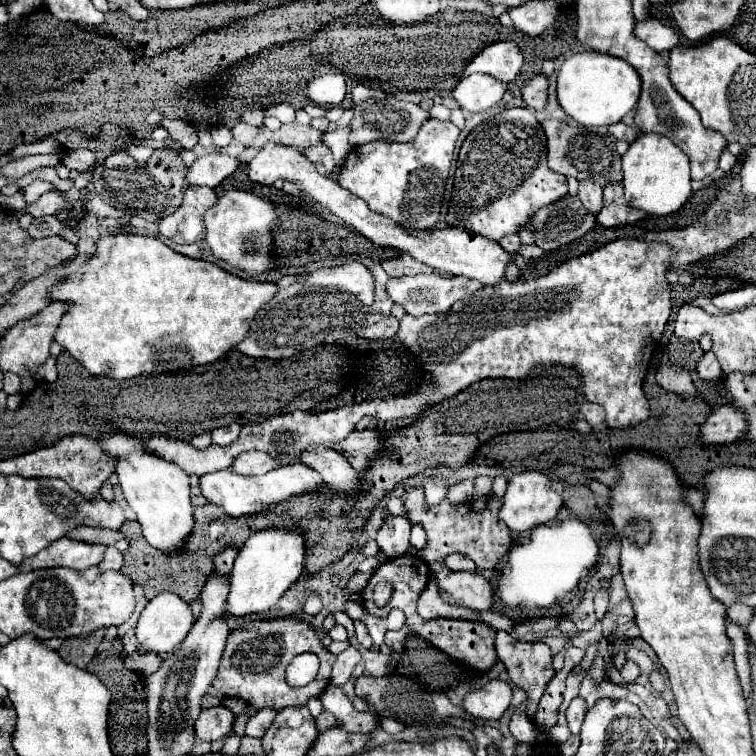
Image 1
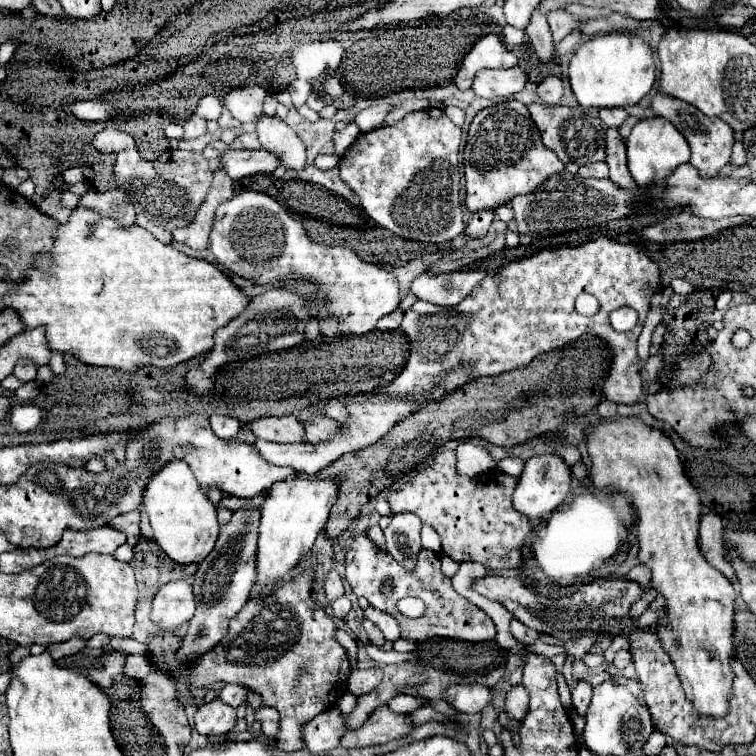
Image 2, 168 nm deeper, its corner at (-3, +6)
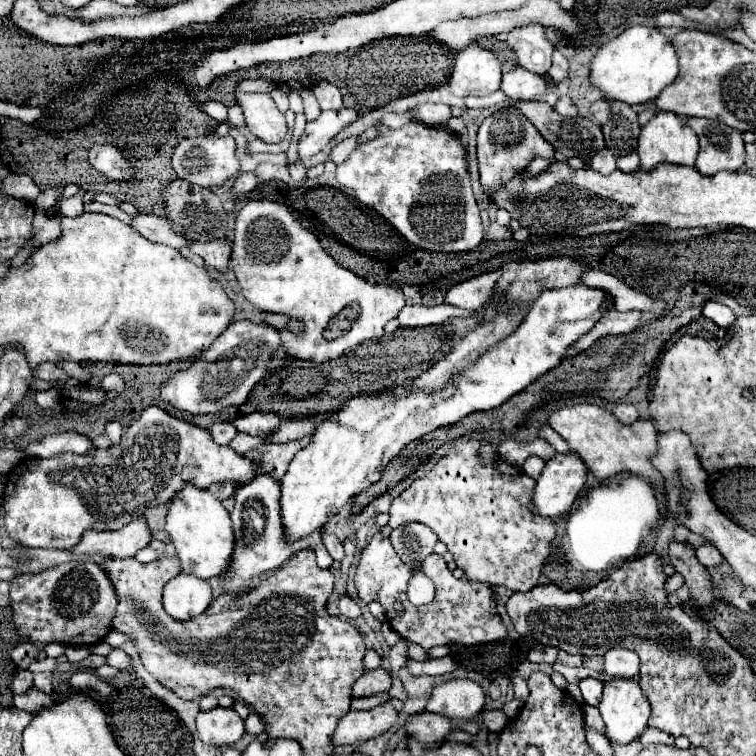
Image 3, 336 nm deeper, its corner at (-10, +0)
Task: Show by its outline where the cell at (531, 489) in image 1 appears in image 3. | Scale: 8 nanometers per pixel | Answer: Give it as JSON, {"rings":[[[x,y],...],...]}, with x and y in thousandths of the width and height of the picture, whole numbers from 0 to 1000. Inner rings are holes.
{"rings":[[[754,597],[749,602],[735,599],[728,610],[722,610],[722,618],[720,618],[714,634],[709,636],[704,663],[712,673],[712,679],[717,684],[741,684],[741,681],[751,679],[762,655],[767,652],[767,647],[775,639],[775,628],[778,628],[778,618],[775,618],[775,612],[770,610],[770,604],[765,599],[759,599],[759,597]]]}

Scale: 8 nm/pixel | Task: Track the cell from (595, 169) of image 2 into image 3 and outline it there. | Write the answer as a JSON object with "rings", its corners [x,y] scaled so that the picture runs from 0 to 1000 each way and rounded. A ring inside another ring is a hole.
{"rings":[[[799,194],[796,200],[791,200],[791,202],[783,208],[780,221],[788,224],[788,226],[794,226],[796,231],[807,231],[807,226],[815,224],[815,213],[812,213],[810,200],[807,200],[804,194]]]}

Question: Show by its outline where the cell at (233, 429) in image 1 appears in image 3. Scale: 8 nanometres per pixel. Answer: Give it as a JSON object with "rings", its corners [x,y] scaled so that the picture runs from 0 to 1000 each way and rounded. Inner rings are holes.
{"rings":[[[286,560],[278,567],[278,575],[288,589],[302,589],[312,578],[312,565],[307,560]]]}

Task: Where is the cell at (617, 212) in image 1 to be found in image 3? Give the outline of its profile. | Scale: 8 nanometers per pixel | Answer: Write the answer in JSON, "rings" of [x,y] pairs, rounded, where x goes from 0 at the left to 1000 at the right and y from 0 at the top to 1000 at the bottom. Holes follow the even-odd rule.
{"rings":[[[804,131],[807,136],[807,160],[796,165],[802,194],[810,197],[815,216],[823,226],[841,226],[847,221],[847,210],[841,202],[841,184],[847,179],[847,163],[841,144],[831,136],[817,136]]]}

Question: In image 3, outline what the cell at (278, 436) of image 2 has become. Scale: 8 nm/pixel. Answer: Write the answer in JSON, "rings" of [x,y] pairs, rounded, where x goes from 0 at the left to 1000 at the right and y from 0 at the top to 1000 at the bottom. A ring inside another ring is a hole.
{"rings":[[[347,544],[328,546],[328,549],[320,549],[320,552],[310,554],[310,565],[317,573],[339,575],[339,578],[347,578],[347,581],[352,581],[360,573],[365,573],[368,562],[370,562],[368,549],[362,549],[362,546],[347,546]]]}

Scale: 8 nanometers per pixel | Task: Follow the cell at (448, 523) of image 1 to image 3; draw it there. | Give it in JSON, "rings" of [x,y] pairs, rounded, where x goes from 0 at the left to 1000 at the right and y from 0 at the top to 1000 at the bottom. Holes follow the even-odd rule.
{"rings":[[[611,581],[603,586],[603,594],[593,597],[563,631],[545,636],[540,647],[534,647],[517,667],[515,675],[515,692],[519,700],[556,689],[566,694],[579,713],[593,724],[601,734],[603,747],[624,766],[648,774],[667,774],[677,782],[698,782],[701,776],[712,774],[717,747],[730,731],[730,716],[735,710],[735,694],[730,687],[704,681],[698,676],[698,660],[704,657],[704,642],[709,639],[698,631],[688,618],[669,612],[659,599],[648,610],[635,607],[635,591],[651,586],[661,589],[659,581]]]}

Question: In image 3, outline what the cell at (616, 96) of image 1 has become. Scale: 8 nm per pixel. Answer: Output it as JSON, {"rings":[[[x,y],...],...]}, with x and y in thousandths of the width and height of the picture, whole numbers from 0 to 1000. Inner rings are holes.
{"rings":[[[836,33],[815,52],[796,60],[783,78],[780,110],[794,118],[804,131],[847,139],[870,128],[870,123],[886,112],[897,99],[897,75],[886,52],[870,36]]]}

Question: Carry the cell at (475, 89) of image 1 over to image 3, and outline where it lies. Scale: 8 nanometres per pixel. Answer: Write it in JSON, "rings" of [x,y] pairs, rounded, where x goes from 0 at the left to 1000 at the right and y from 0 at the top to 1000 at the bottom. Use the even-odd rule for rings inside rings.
{"rings":[[[680,89],[677,94],[667,97],[661,118],[672,131],[706,134],[706,131],[714,131],[717,123],[722,120],[722,104],[690,89]]]}

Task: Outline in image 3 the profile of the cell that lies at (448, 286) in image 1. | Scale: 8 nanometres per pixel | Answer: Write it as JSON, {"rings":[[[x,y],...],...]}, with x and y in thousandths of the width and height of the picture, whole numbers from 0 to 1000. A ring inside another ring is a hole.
{"rings":[[[651,358],[651,361],[640,361],[640,364],[632,364],[614,374],[601,377],[590,388],[590,401],[611,406],[611,409],[638,406],[648,396],[648,390],[653,390],[653,380],[656,380],[661,364],[664,364],[664,358]]]}

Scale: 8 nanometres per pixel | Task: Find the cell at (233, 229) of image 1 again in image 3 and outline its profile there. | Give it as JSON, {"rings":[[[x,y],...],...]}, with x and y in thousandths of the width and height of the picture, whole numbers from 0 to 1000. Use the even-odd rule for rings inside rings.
{"rings":[[[331,266],[315,279],[304,351],[320,380],[320,390],[336,406],[399,425],[402,443],[390,444],[376,434],[370,438],[372,455],[381,459],[389,472],[415,480],[439,478],[479,451],[505,446],[508,430],[534,406],[534,390],[526,380],[492,377],[447,351],[426,329],[423,319],[394,295],[384,276],[360,266]],[[466,401],[476,406],[476,417],[466,433],[447,448],[431,451],[426,440],[437,422]]]}

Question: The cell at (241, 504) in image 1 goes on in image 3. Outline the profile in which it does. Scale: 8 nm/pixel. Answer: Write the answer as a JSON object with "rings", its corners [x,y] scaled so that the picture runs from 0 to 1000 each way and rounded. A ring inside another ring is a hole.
{"rings":[[[196,538],[188,544],[185,554],[161,570],[161,583],[156,591],[146,594],[122,594],[114,602],[82,599],[66,607],[34,604],[26,610],[11,628],[3,657],[3,687],[11,708],[19,718],[48,726],[93,726],[98,724],[111,702],[146,702],[169,694],[175,687],[190,681],[193,673],[220,665],[230,652],[235,652],[246,639],[265,647],[275,642],[304,634],[307,639],[328,639],[339,631],[339,615],[307,597],[304,591],[286,589],[278,581],[278,573],[254,560],[238,557],[222,549],[214,538]]]}

